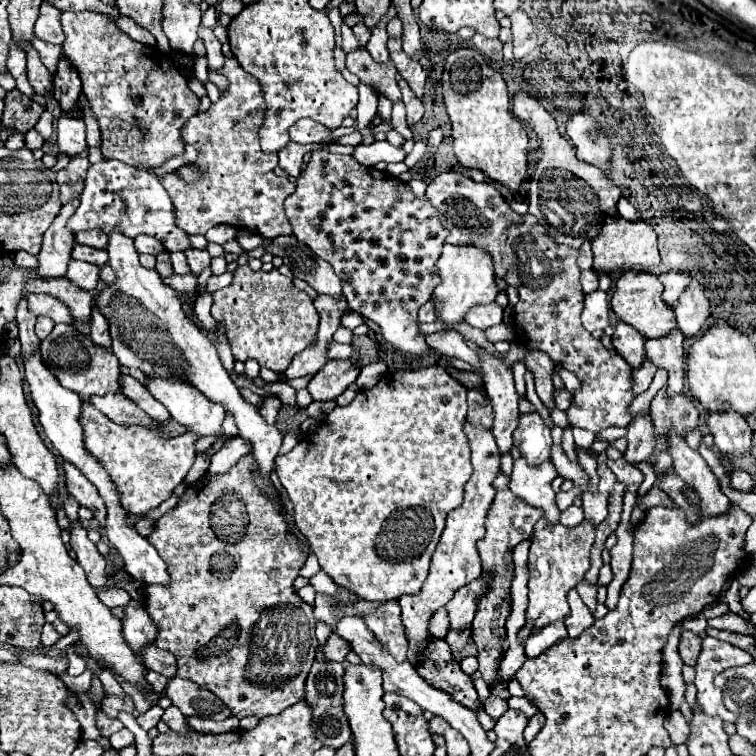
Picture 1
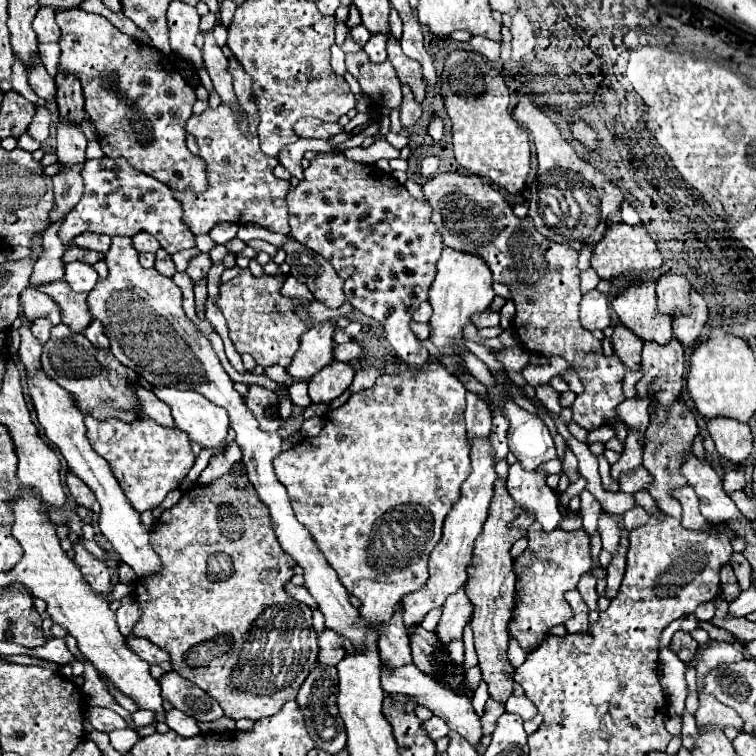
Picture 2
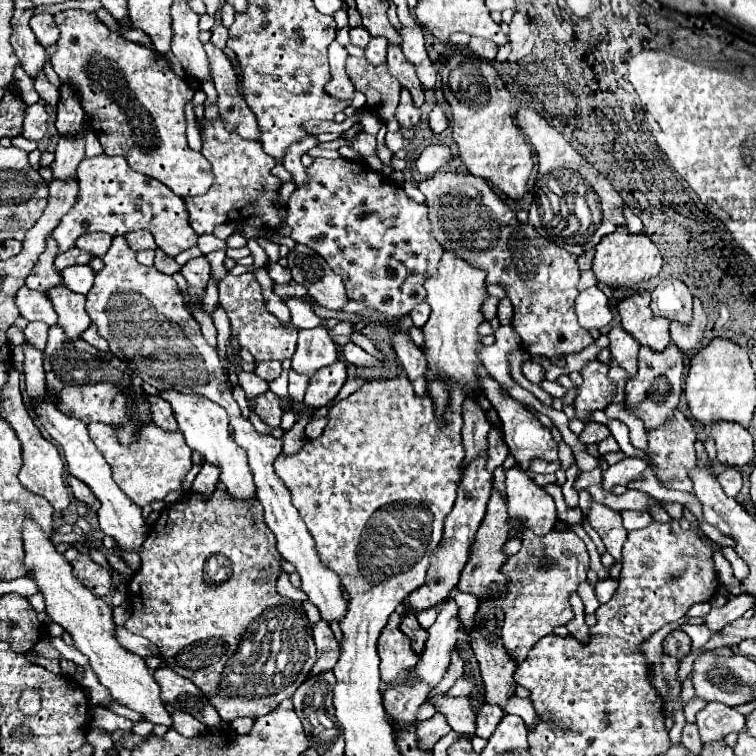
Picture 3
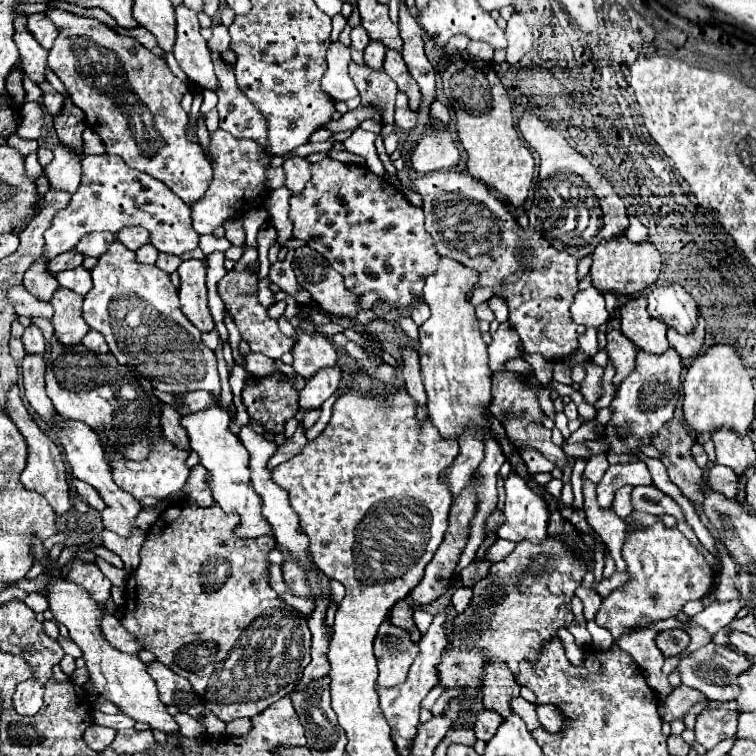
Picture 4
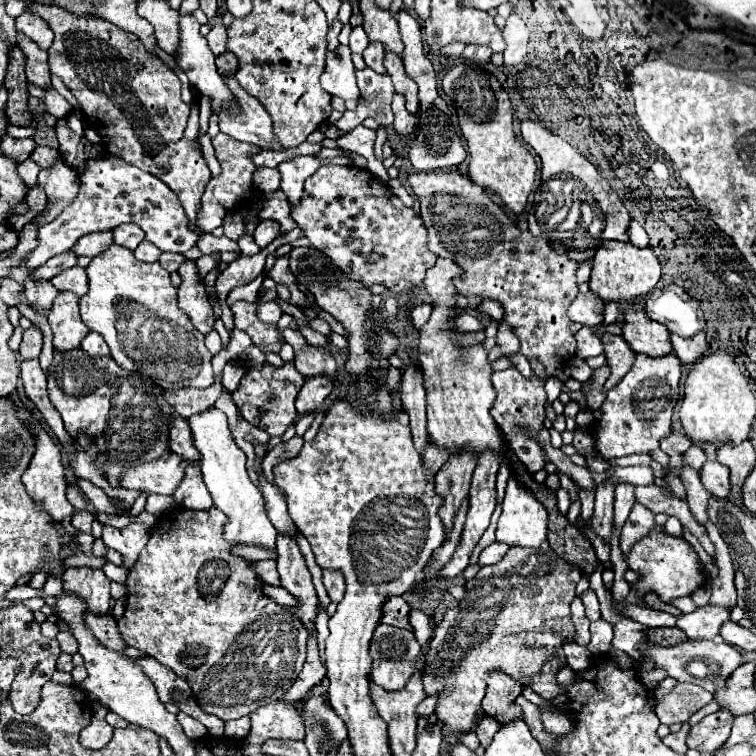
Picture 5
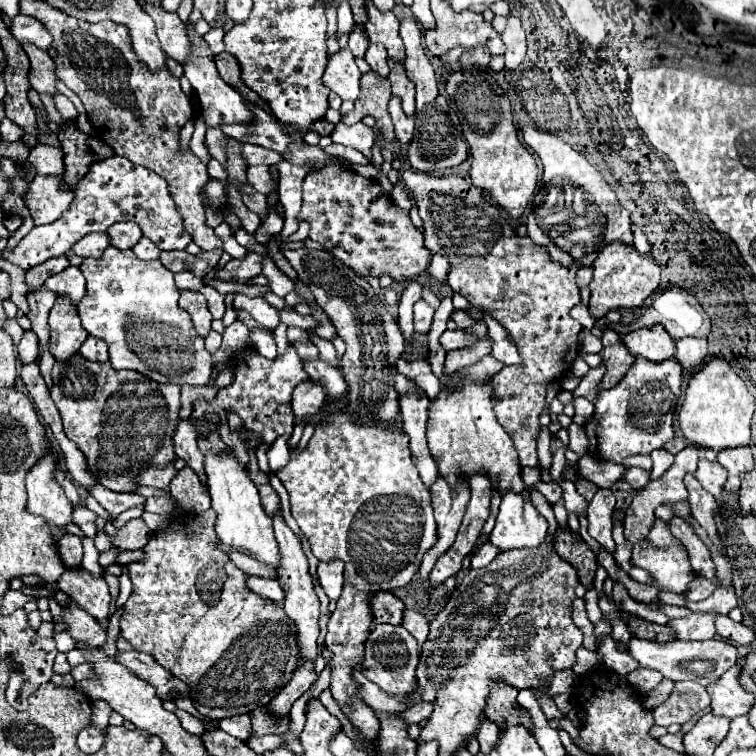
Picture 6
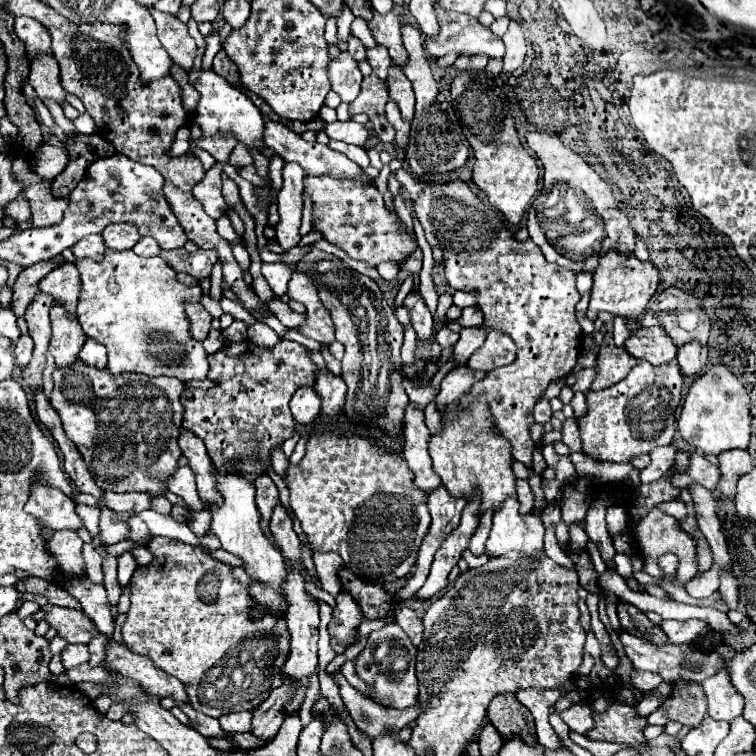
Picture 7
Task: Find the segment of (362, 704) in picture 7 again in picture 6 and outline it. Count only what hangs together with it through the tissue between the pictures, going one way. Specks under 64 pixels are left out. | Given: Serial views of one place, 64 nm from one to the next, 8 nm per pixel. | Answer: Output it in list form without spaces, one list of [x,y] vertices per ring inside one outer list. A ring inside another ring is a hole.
[[[418,702],[418,704],[414,704],[412,708],[408,708],[408,712],[402,712],[402,716],[404,716],[404,720],[406,720],[408,724],[424,722],[430,714],[432,714],[432,704],[430,704],[430,702]]]

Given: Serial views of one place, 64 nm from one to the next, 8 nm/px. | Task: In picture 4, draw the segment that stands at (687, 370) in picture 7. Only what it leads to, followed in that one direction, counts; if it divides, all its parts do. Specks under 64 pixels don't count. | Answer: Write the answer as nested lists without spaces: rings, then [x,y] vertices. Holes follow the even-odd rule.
[[[700,318],[698,326],[690,334],[686,334],[686,336],[678,334],[676,328],[668,328],[668,342],[670,342],[670,346],[684,360],[690,360],[690,358],[698,356],[700,350],[702,350],[702,344],[704,344],[704,326],[706,326],[706,322]]]

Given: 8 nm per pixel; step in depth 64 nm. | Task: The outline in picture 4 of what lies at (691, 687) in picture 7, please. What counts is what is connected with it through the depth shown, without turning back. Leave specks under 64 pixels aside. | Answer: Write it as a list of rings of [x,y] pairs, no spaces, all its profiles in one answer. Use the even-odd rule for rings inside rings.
[[[682,684],[682,686],[674,688],[674,692],[668,696],[668,700],[666,700],[668,706],[660,706],[658,712],[660,712],[662,720],[672,722],[676,718],[684,718],[686,712],[690,710],[690,706],[696,704],[696,702],[700,702],[700,700],[702,700],[700,692],[696,692],[694,688]]]

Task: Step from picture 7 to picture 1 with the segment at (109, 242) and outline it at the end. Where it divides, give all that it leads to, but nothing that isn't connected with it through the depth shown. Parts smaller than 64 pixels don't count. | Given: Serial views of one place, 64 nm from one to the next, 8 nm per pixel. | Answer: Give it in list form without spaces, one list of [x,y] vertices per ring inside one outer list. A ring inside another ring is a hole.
[[[138,236],[138,238],[134,238],[134,244],[136,244],[136,250],[140,252],[140,254],[160,254],[160,252],[164,252],[166,248],[162,246],[162,242],[160,240],[156,240],[156,238],[152,238],[152,236]]]

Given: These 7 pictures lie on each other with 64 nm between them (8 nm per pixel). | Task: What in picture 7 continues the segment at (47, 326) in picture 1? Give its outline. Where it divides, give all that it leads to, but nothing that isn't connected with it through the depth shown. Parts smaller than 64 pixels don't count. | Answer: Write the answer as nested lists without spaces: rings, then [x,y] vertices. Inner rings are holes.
[[[22,334],[20,340],[18,340],[18,344],[16,344],[16,350],[14,350],[14,354],[16,354],[16,364],[18,364],[20,368],[24,368],[24,366],[32,360],[32,350],[34,350],[34,340],[32,340],[32,336],[30,336],[30,334]]]

